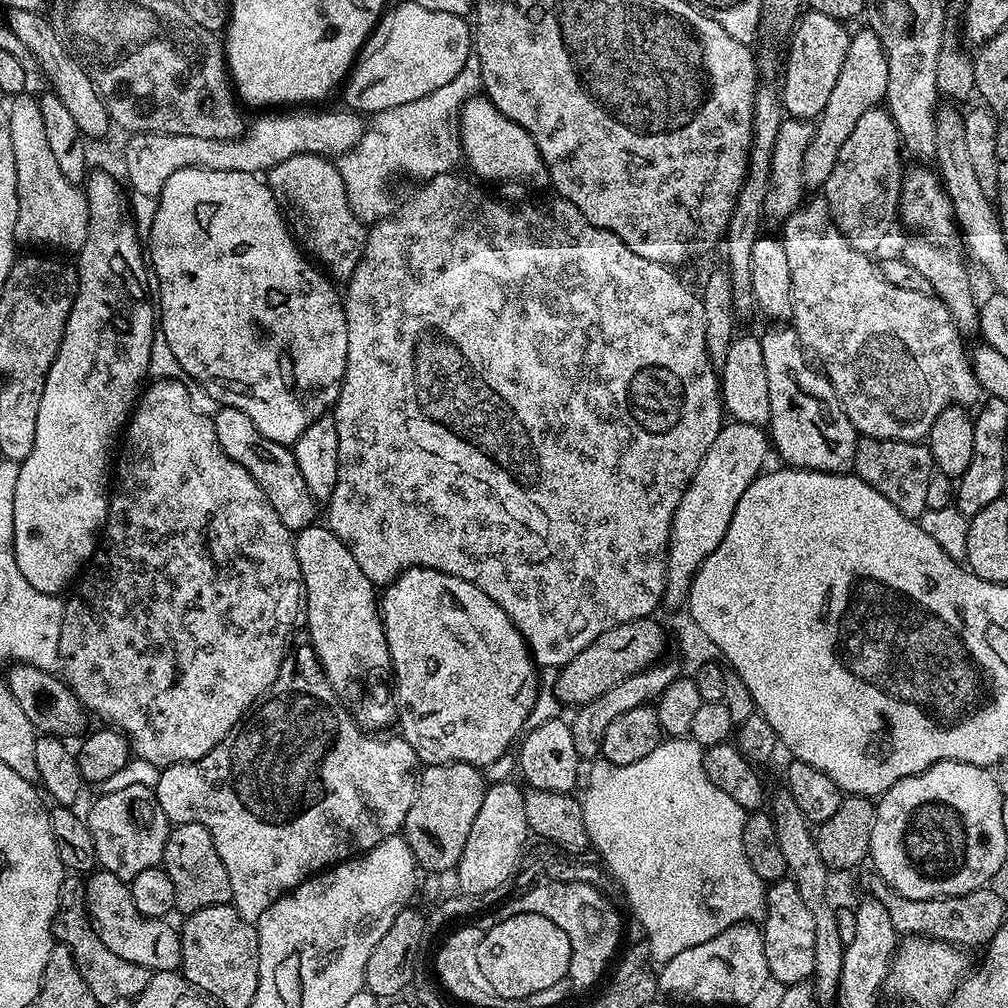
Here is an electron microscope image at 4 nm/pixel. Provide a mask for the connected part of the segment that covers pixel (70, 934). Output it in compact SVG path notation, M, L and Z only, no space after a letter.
M72 874L64 877L64 885L60 891L60 909L57 910L52 923L53 937L59 943L65 944L76 959L82 978L86 978L86 986L90 986L90 994L94 994L97 1005L118 1002L118 998L133 1001L142 994L142 990L146 990L150 973L147 968L137 964L121 962L118 954L110 954L110 950L106 950L102 938L98 938L98 934L92 928L91 920L88 919L85 885L81 881L79 884L76 880L79 879Z

